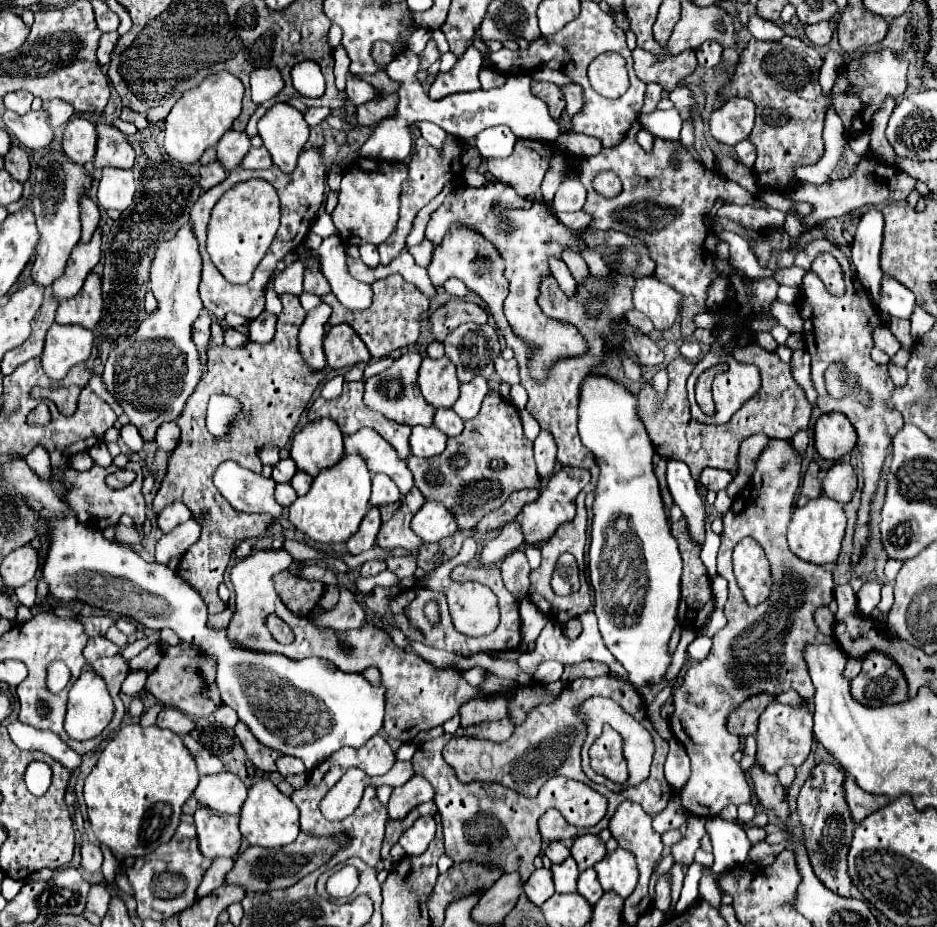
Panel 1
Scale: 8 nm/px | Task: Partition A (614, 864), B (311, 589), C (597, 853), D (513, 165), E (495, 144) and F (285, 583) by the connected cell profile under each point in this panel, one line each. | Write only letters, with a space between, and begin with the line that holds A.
A
B F
C
D
E

